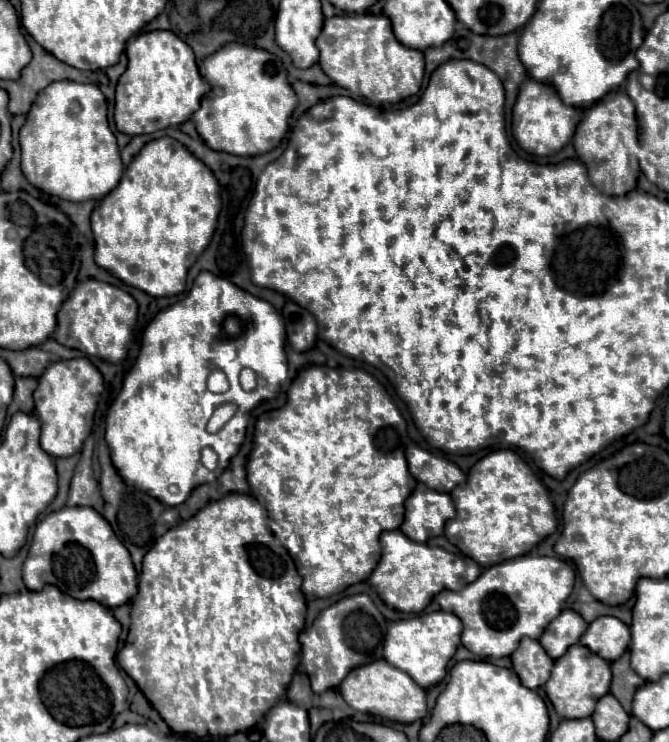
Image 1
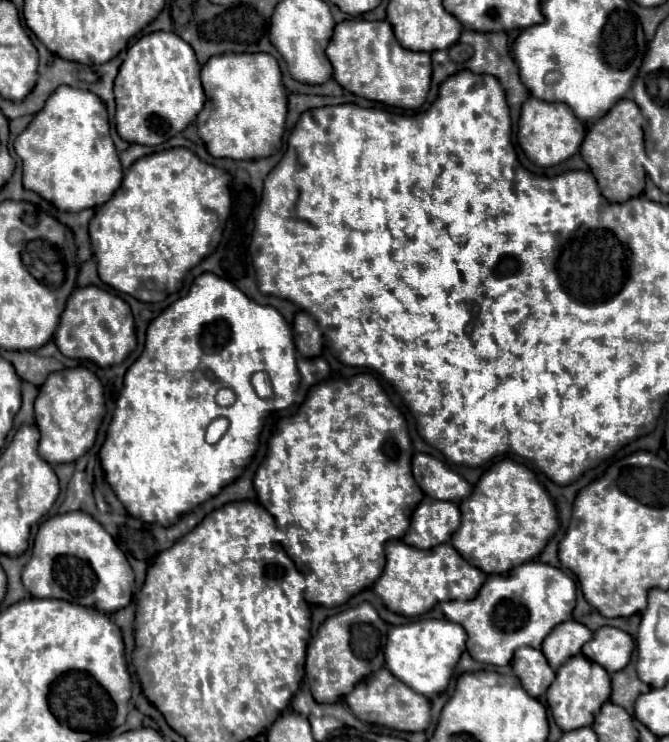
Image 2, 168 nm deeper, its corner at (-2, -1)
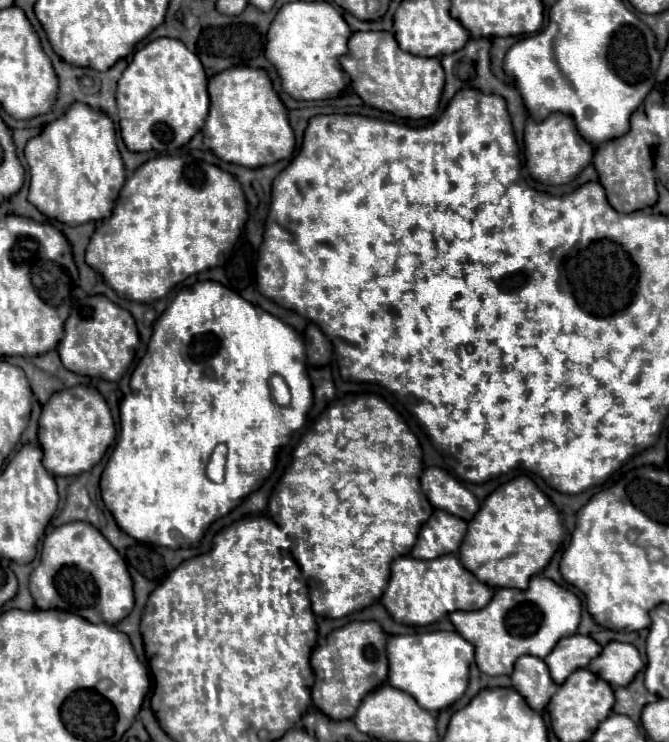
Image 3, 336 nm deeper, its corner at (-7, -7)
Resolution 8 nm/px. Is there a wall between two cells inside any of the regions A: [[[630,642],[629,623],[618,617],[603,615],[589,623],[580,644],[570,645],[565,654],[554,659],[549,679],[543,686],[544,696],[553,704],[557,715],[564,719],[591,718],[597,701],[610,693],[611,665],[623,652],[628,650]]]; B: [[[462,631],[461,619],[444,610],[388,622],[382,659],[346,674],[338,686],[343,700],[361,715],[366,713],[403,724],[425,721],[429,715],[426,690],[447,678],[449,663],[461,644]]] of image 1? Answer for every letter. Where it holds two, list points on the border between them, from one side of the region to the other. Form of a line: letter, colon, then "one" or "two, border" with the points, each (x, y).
A: two, border (580, 644), (588, 647), (598, 656), (603, 657), (609, 662)
B: two, border (382, 658), (404, 670), (425, 690)

